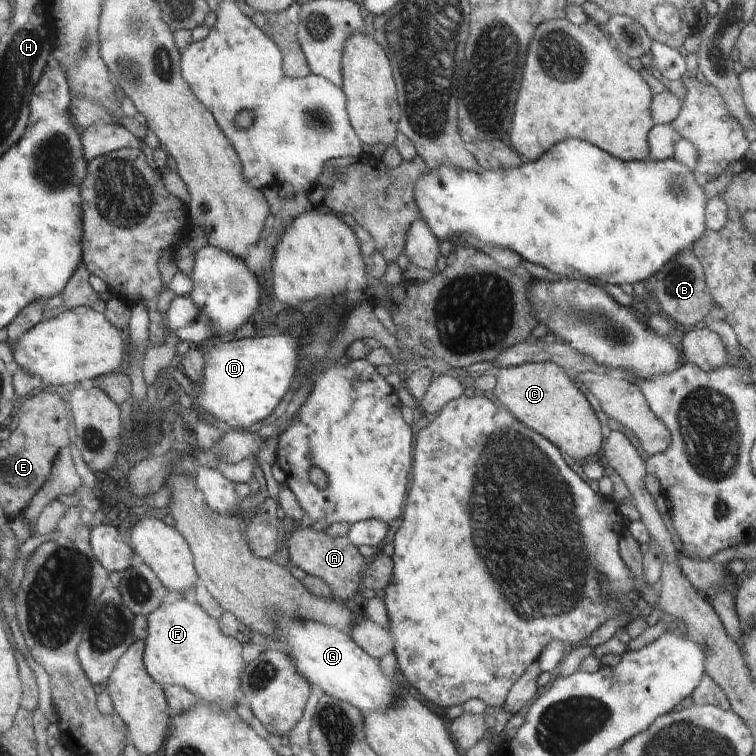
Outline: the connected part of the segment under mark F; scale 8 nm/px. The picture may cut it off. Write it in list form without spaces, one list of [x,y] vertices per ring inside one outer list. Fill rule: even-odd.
[[[191,598],[163,601],[147,617],[146,670],[162,685],[186,688],[201,702],[222,712],[238,700],[240,674],[244,671],[242,644],[236,637],[224,636],[218,622]]]

